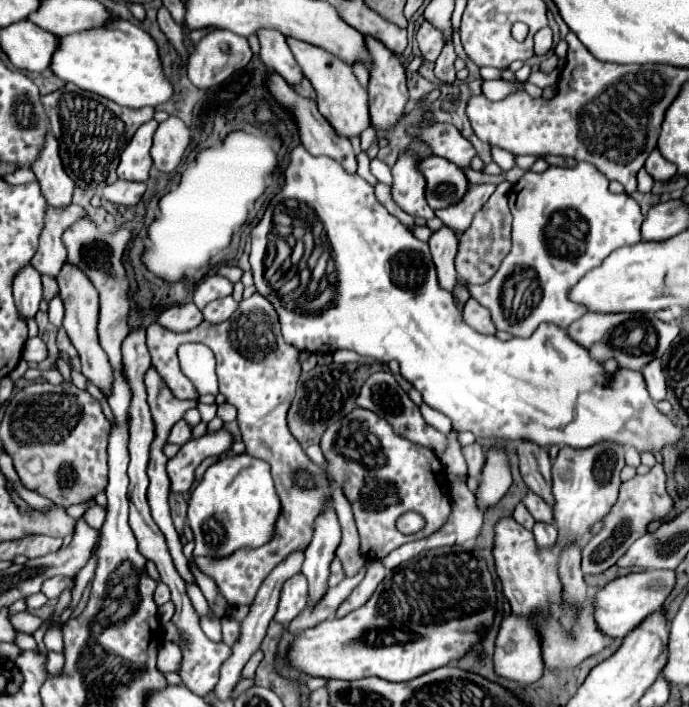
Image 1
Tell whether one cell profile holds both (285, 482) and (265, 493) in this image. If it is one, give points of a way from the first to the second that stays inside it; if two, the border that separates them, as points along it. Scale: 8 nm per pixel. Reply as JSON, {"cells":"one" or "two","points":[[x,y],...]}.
{"cells":"two","points":[[276,532],[277,522],[281,513],[281,501],[278,497],[274,480],[271,476],[271,465],[267,461],[252,456]]}

